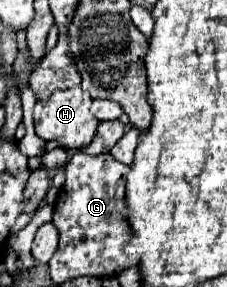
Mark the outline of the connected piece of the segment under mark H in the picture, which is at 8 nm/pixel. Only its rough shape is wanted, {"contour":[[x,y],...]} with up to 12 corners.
{"contour":[[79,86],[35,104],[37,136],[85,148],[99,122]]}

